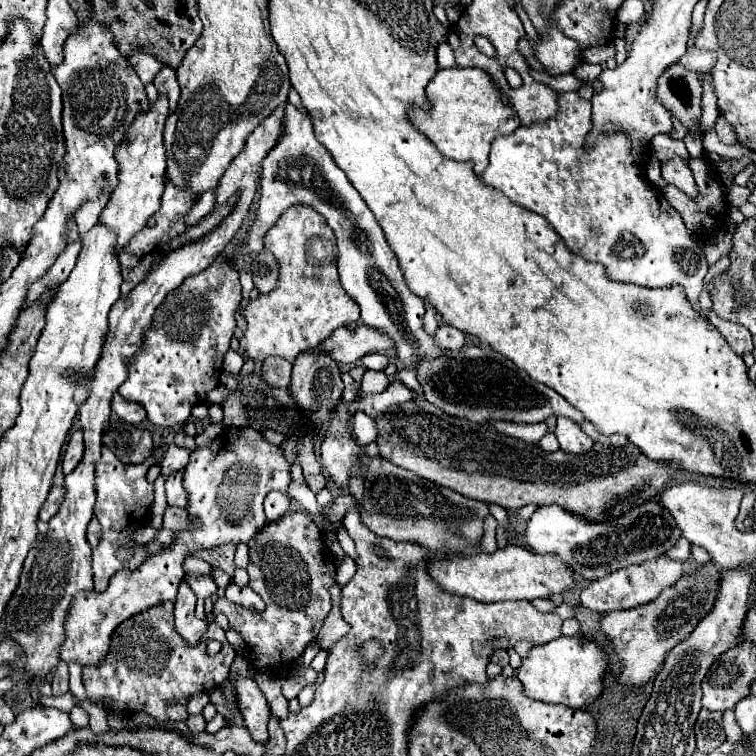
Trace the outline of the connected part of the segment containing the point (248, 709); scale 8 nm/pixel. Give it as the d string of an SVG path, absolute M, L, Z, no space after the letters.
M239 677L235 681L235 695L237 695L237 703L239 703L239 711L243 715L245 727L249 729L253 741L267 743L267 739L269 739L267 723L269 723L271 711L265 701L265 695L255 685L255 681L249 677Z

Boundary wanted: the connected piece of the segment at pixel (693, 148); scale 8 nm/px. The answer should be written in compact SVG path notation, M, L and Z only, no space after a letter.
M687 133L683 143L687 145L687 151L691 157L701 157L703 155L703 143L701 143L701 135L699 133Z

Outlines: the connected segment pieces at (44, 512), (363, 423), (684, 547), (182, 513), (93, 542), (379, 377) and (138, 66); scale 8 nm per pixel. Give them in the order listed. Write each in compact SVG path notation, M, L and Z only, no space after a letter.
M53 485L51 491L49 491L49 497L47 497L47 501L45 501L45 505L41 507L39 519L41 519L41 521L49 521L49 519L57 513L57 509L61 507L63 497L65 497L65 485Z
M363 411L355 413L355 437L359 445L365 446L377 437L377 427L371 417L367 417Z
M679 539L679 543L675 543L675 547L671 551L667 551L669 559L679 559L685 561L691 557L691 545L687 543L687 539Z
M167 507L165 515L163 515L163 527L165 529L171 529L175 533L183 531L185 527L191 527L189 525L189 513L185 509L179 509L179 507Z
M93 517L93 519L91 519L91 523L89 523L89 527L87 527L87 541L89 541L89 545L91 545L93 549L99 545L99 537L101 537L99 521Z
M365 371L365 377L361 381L361 389L357 393L357 399L367 397L371 393L379 393L387 385L389 385L389 379L387 379L387 375L383 371Z
M133 53L129 57L125 57L129 61L131 67L135 67L135 73L139 75L139 79L143 83L153 81L153 77L157 75L157 71L163 67L161 61L155 61L155 57L147 55L147 53Z

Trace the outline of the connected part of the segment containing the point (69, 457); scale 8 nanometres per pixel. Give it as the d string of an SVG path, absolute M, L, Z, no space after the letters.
M75 431L71 433L69 437L69 443L67 443L67 449L65 449L65 455L63 455L63 473L69 475L81 461L83 457L83 433L81 431Z

